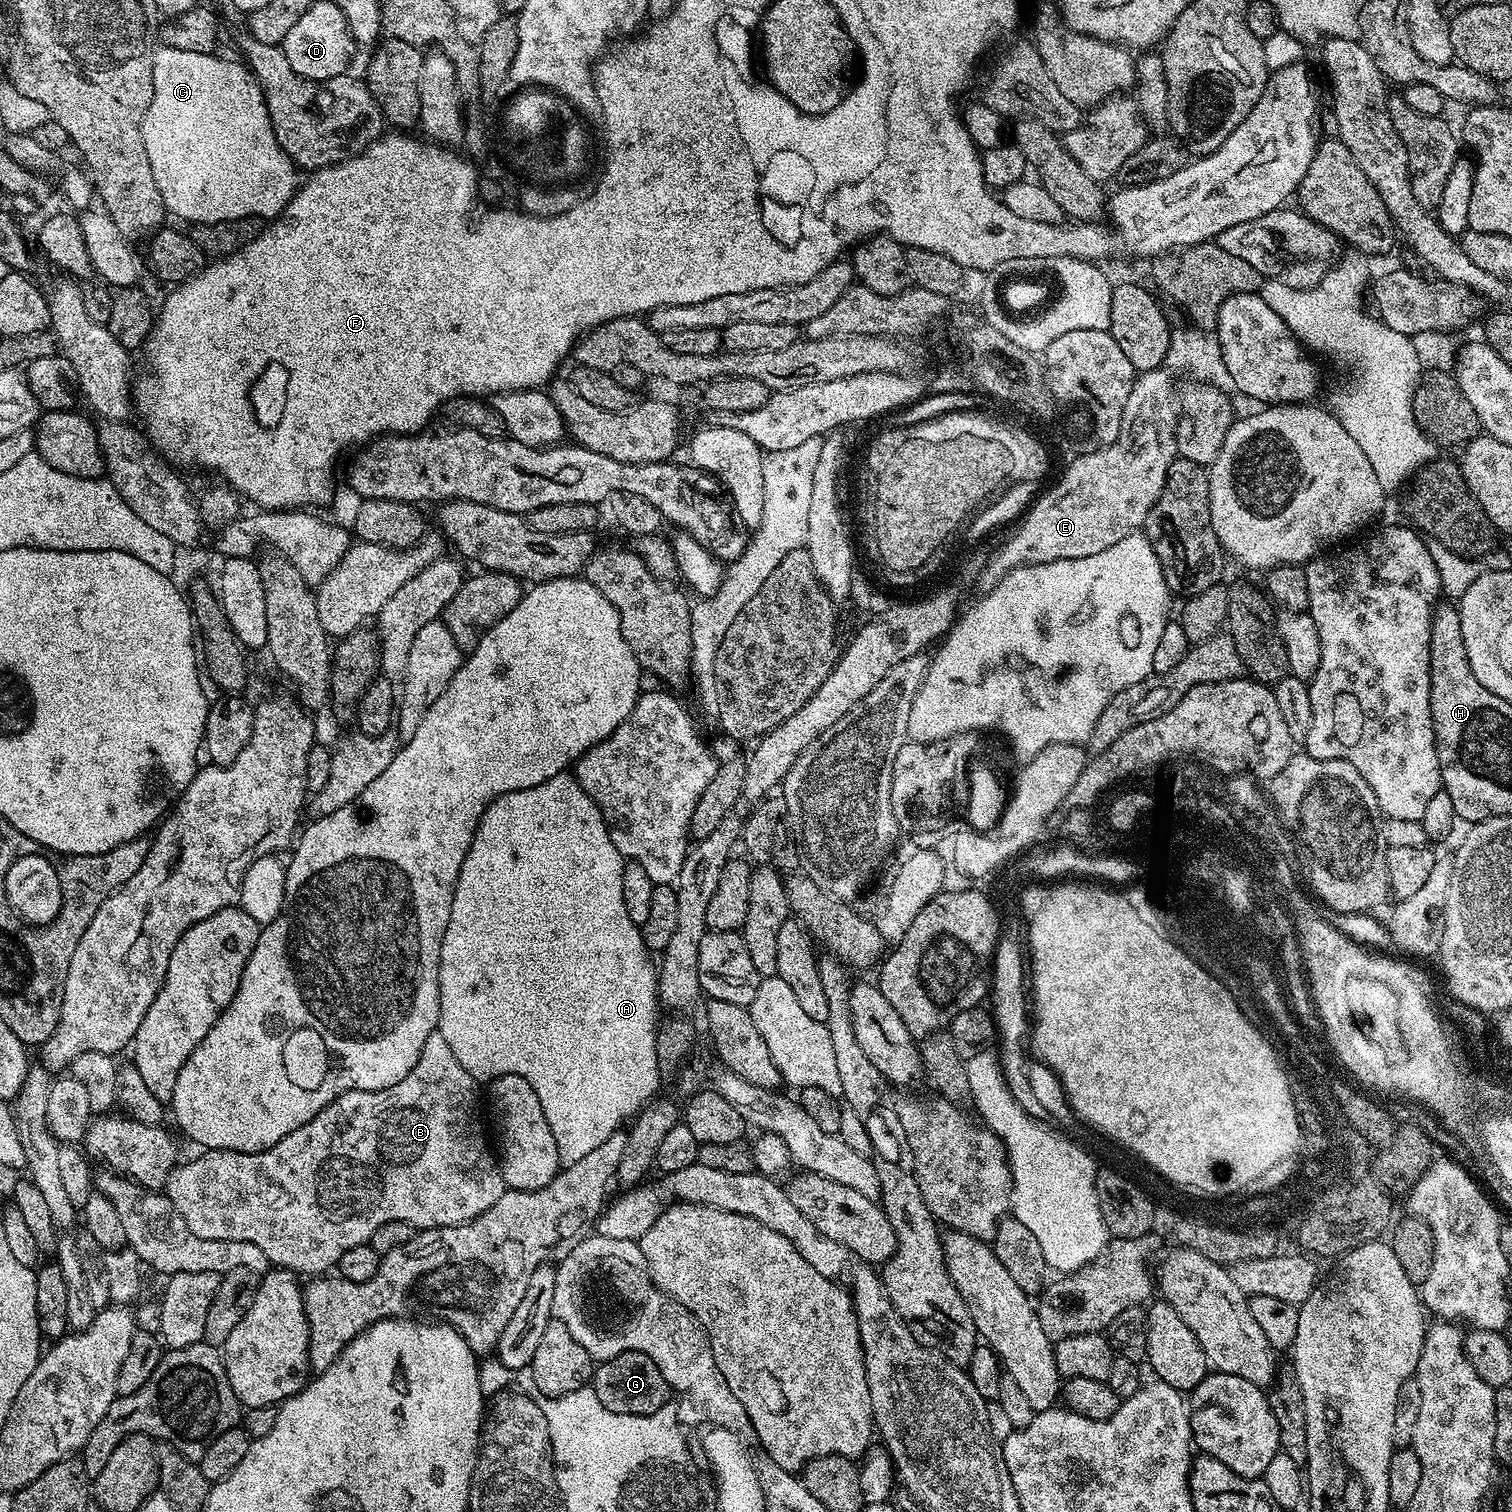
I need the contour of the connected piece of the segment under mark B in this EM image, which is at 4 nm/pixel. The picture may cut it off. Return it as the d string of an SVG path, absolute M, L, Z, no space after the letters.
M437 1030L430 1034L430 1038L426 1038L426 1046L422 1046L422 1054L414 1070L410 1070L410 1074L406 1074L402 1082L394 1082L394 1086L386 1090L350 1090L346 1094L336 1096L334 1102L330 1102L321 1112L314 1114L314 1118L310 1118L306 1126L298 1126L294 1134L286 1134L282 1142L261 1152L235 1152L221 1148L201 1151L199 1153L201 1156L196 1156L193 1160L186 1161L185 1164L184 1161L177 1163L168 1176L167 1182L164 1183L163 1191L168 1201L174 1206L174 1210L182 1214L182 1222L186 1222L186 1226L190 1226L190 1230L194 1230L198 1238L254 1242L254 1246L258 1246L258 1250L266 1254L269 1265L287 1268L288 1271L297 1274L303 1274L303 1272L324 1274L335 1269L338 1258L342 1258L346 1250L359 1244L369 1243L374 1230L378 1230L382 1222L398 1222L399 1220L410 1222L417 1230L469 1224L474 1218L478 1218L478 1214L490 1210L490 1206L494 1206L498 1198L502 1198L506 1185L500 1173L497 1153L490 1143L489 1133L488 1136L484 1133L484 1124L480 1121L482 1092L481 1089L479 1092L476 1088L479 1088L477 1080L470 1074L466 1074L466 1070L462 1070L462 1062L454 1058L454 1053L450 1051L446 1038L442 1038L442 1034Z

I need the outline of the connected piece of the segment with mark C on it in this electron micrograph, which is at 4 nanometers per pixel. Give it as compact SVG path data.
M165 46L157 47L152 53L154 98L150 98L150 106L142 122L142 142L146 146L146 158L150 158L150 170L154 170L154 182L158 182L158 190L164 199L165 209L171 215L173 212L180 220L188 220L189 225L222 222L247 216L275 218L292 201L292 195L298 187L298 179L296 180L298 169L276 140L260 83L239 59L236 60L223 60L220 54L194 54L190 50L176 50Z

